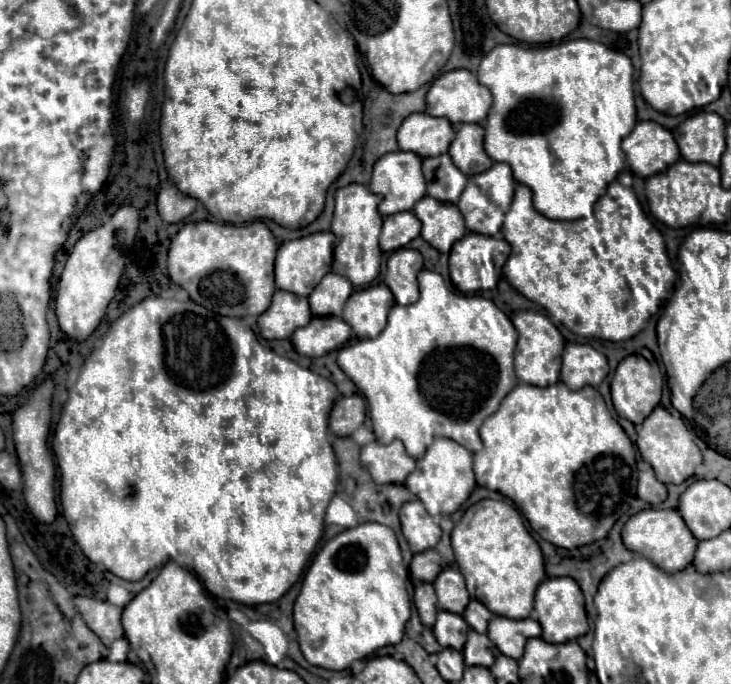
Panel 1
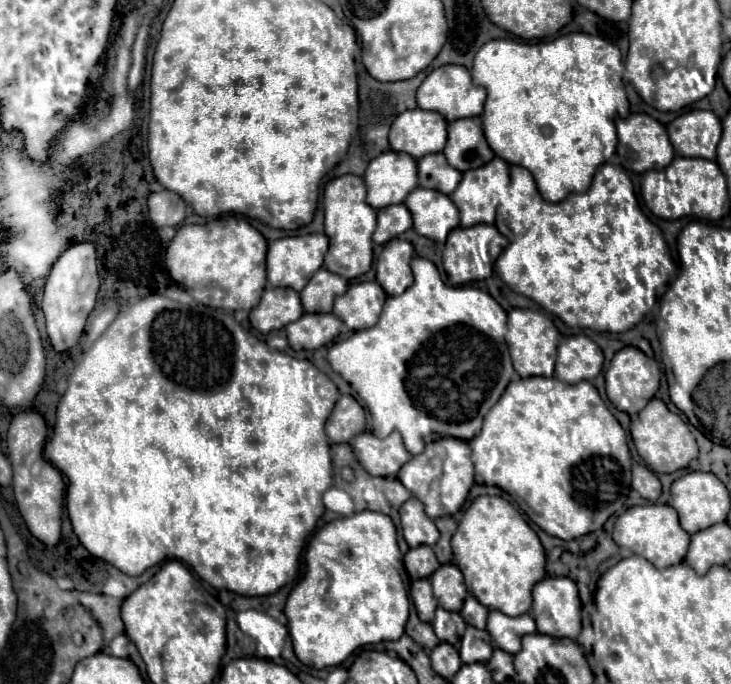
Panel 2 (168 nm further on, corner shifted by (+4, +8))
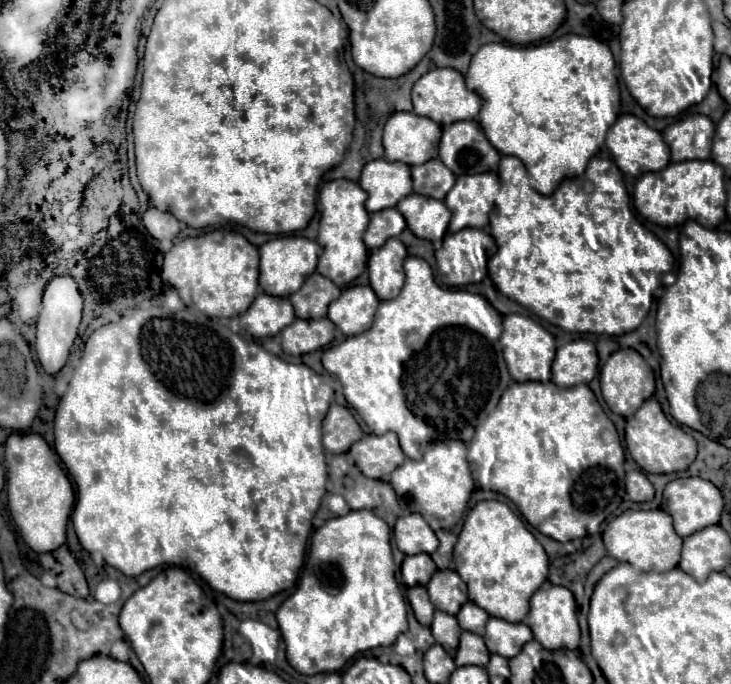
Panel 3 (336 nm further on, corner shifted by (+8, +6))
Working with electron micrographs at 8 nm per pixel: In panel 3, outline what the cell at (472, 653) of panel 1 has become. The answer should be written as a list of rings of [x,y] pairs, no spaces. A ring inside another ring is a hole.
[[[462,631],[460,635],[460,645],[458,645],[458,653],[456,653],[456,665],[478,665],[484,667],[490,659],[490,653],[484,645],[484,639],[476,633],[470,631]]]

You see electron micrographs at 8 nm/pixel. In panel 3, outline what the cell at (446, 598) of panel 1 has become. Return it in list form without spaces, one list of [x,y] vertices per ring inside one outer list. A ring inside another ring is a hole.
[[[436,571],[426,589],[434,607],[450,615],[456,615],[458,609],[468,601],[466,587],[456,571]]]

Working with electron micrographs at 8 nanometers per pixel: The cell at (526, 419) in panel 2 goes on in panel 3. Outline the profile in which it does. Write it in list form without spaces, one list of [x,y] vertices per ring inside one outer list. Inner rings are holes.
[[[552,381],[512,383],[502,393],[496,409],[476,429],[468,445],[468,465],[480,489],[506,495],[534,529],[562,543],[600,529],[600,523],[616,511],[626,495],[624,449],[618,431],[588,385],[562,389]]]

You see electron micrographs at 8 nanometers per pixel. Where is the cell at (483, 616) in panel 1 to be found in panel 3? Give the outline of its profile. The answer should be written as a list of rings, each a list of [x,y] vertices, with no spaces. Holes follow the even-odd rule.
[[[468,601],[466,605],[462,605],[460,613],[456,615],[460,627],[464,631],[472,631],[472,633],[478,633],[482,635],[484,633],[484,625],[488,621],[488,613],[484,609],[480,609],[478,605],[474,605],[472,601]]]

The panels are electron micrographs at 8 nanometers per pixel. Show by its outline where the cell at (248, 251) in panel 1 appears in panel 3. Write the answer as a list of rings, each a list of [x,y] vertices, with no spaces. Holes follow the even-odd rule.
[[[214,229],[198,237],[186,237],[174,243],[162,265],[162,281],[174,287],[188,309],[208,317],[242,315],[258,293],[258,249],[238,231]]]

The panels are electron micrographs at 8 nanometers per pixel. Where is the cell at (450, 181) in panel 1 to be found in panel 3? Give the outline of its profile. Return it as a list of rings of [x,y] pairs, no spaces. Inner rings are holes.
[[[430,159],[424,165],[412,167],[412,181],[414,181],[414,193],[422,193],[426,197],[444,199],[446,193],[454,185],[454,173],[442,165],[438,159]]]

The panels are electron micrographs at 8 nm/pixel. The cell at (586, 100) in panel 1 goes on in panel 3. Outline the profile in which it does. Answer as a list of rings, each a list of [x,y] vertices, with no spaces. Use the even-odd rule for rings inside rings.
[[[564,35],[564,37],[558,37],[554,41],[548,41],[548,43],[540,43],[540,45],[524,45],[524,47],[518,47],[518,45],[506,45],[506,43],[486,43],[478,49],[478,53],[472,57],[468,71],[466,73],[466,85],[468,89],[474,89],[482,99],[484,99],[484,105],[480,109],[477,123],[482,128],[482,131],[486,133],[488,141],[502,153],[502,155],[514,155],[518,157],[528,175],[530,175],[530,185],[542,193],[542,195],[552,195],[554,189],[566,181],[566,179],[574,179],[574,177],[580,177],[584,171],[586,171],[586,165],[588,161],[598,153],[602,151],[604,147],[604,139],[606,139],[606,131],[610,129],[610,125],[614,125],[616,117],[620,115],[620,89],[618,89],[618,79],[616,79],[616,63],[614,63],[614,57],[612,57],[612,51],[606,43],[594,39],[594,37],[584,37],[584,35]]]

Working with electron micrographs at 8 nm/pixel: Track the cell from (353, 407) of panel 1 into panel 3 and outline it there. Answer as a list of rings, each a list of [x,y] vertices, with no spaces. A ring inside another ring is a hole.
[[[332,403],[322,425],[324,447],[332,453],[344,453],[360,437],[362,437],[362,429],[354,419],[354,415],[344,405]]]

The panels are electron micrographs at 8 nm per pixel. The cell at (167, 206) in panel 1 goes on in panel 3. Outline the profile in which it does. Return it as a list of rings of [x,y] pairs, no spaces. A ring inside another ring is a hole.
[[[150,205],[142,213],[142,221],[144,221],[148,233],[156,239],[176,239],[178,231],[180,231],[180,221],[172,213],[160,211],[154,205]]]

